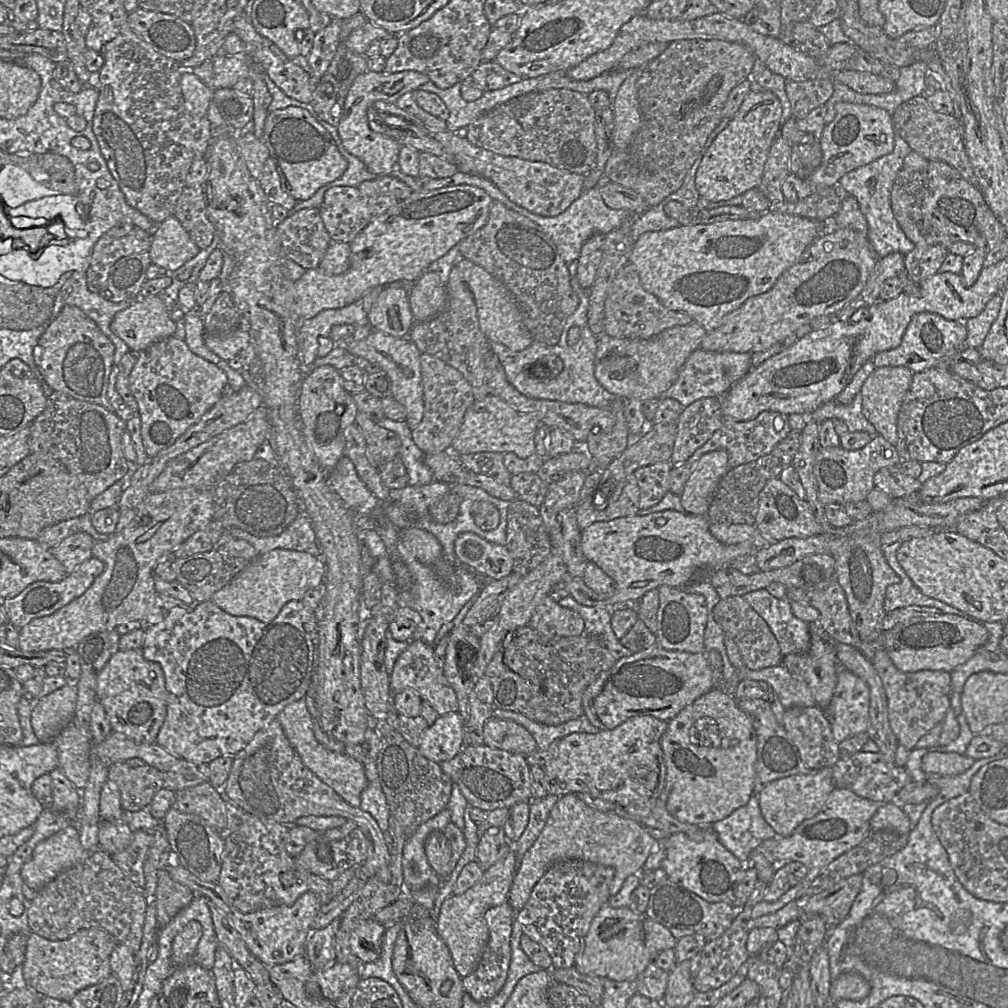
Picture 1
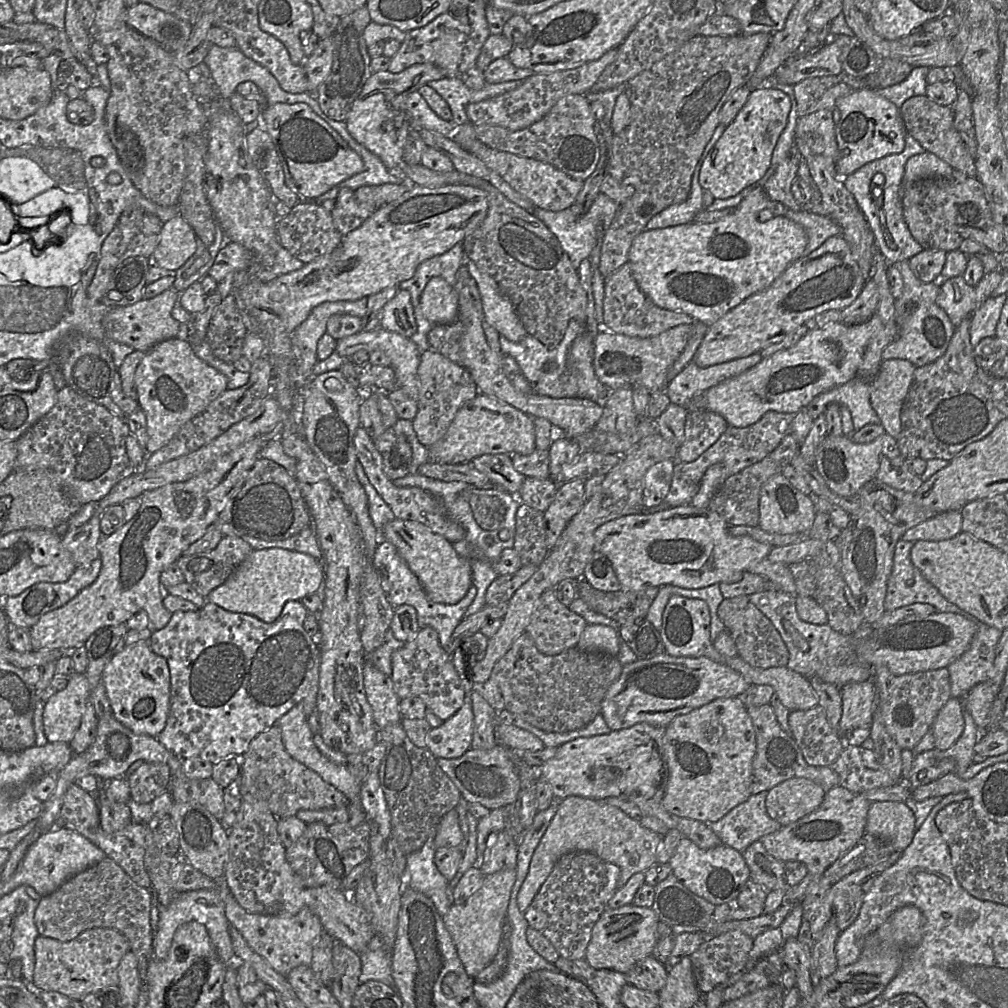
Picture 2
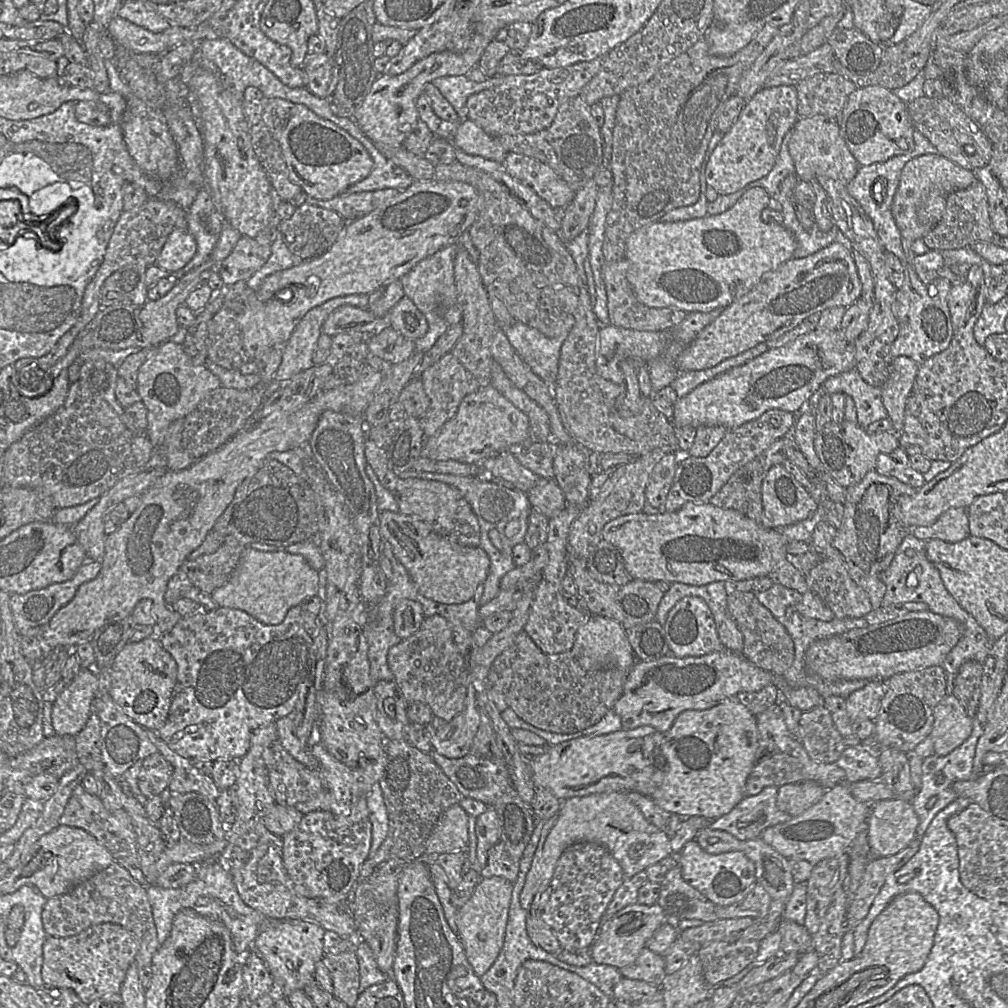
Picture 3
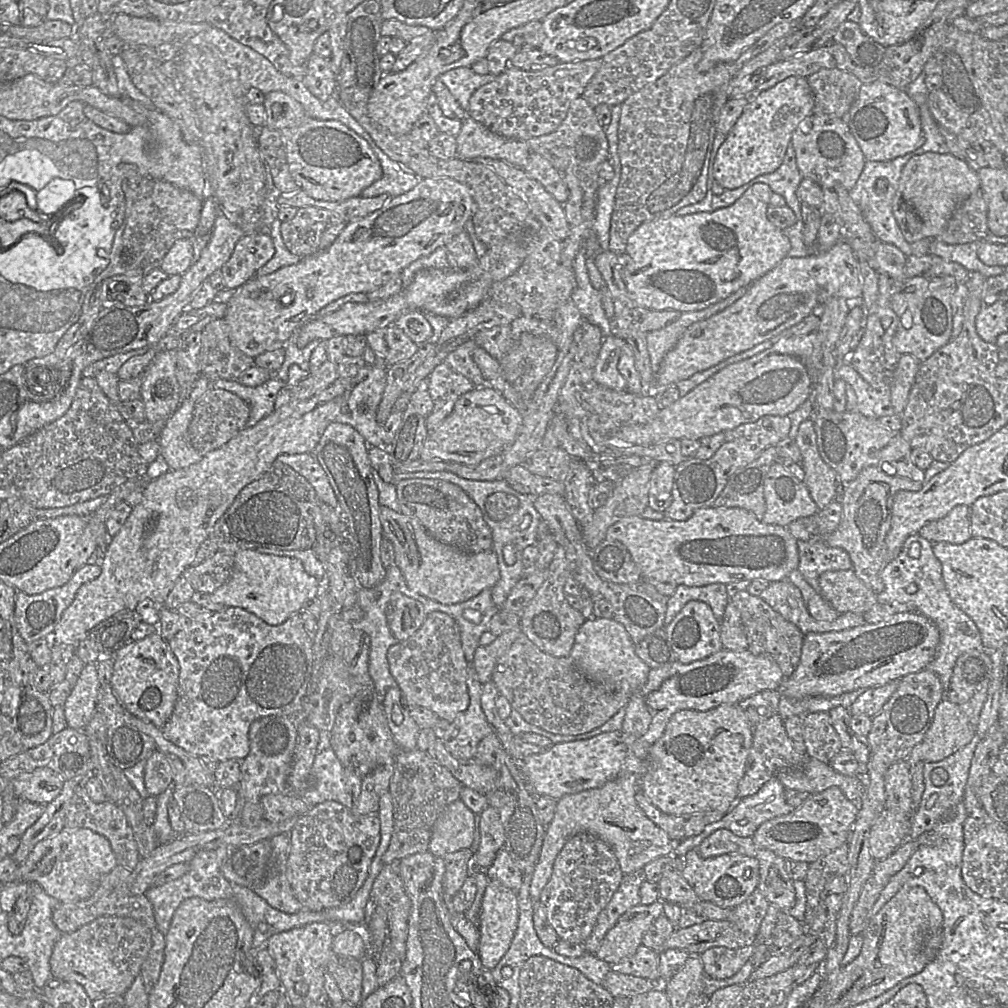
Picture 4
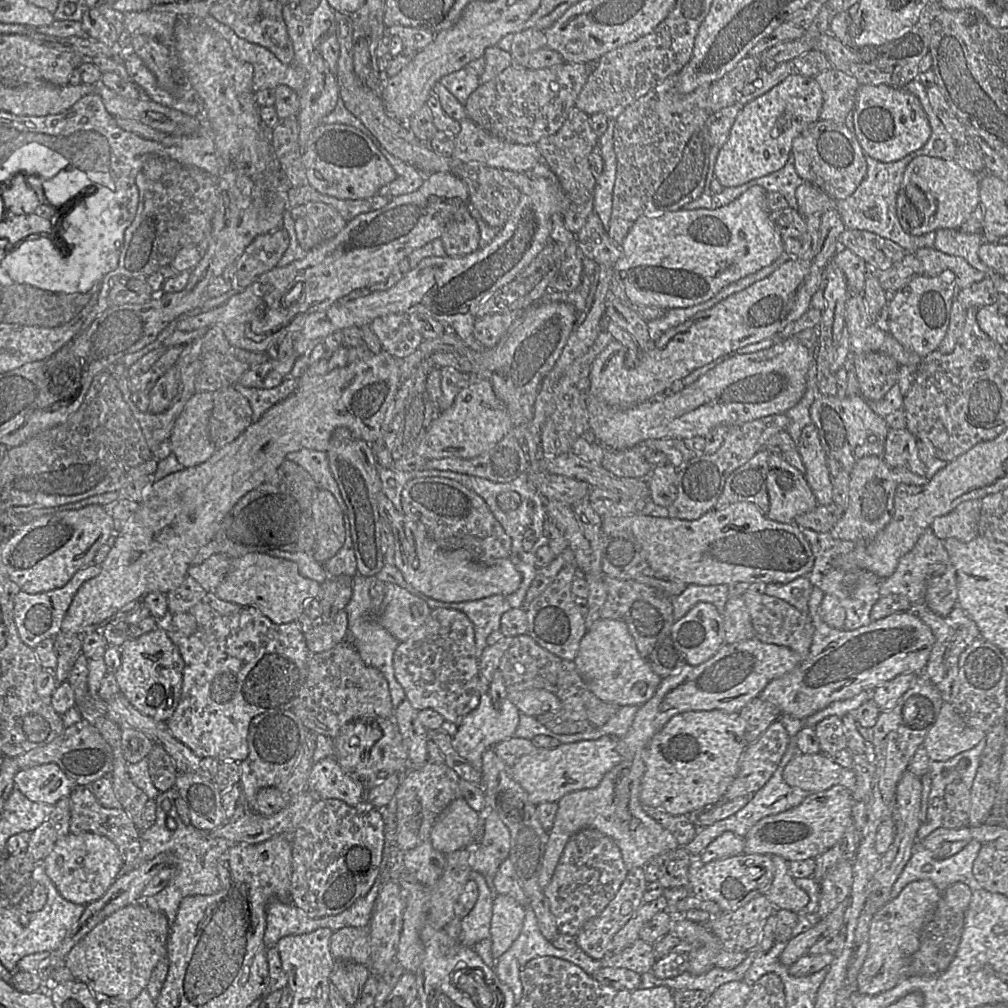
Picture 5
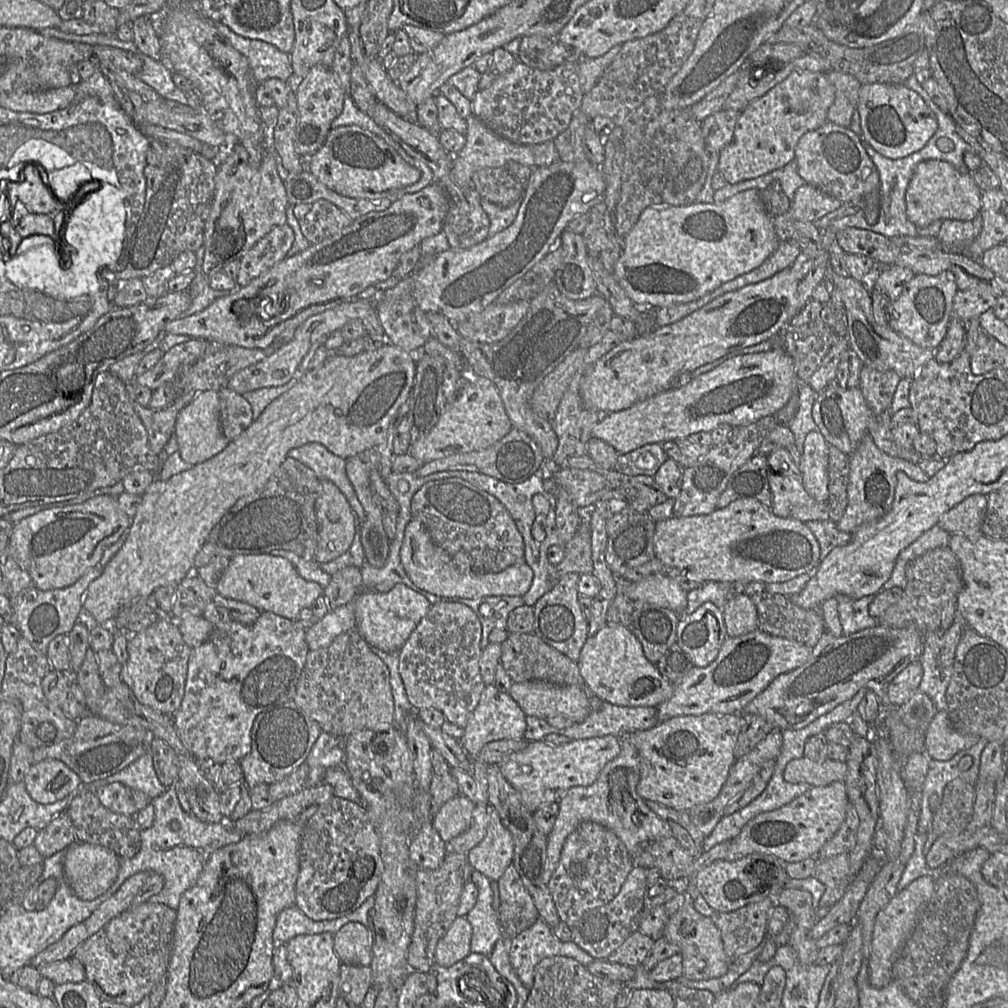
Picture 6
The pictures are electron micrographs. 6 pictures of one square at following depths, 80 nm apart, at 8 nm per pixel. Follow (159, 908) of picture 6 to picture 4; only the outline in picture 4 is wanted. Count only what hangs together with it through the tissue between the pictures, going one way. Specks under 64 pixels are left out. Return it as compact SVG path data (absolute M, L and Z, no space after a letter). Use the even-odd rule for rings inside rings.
M100 917L75 932L60 936L50 957L51 975L54 980L79 983L93 1001L116 995L123 996L134 979L141 975L141 966L151 946L151 930L143 923L130 917Z

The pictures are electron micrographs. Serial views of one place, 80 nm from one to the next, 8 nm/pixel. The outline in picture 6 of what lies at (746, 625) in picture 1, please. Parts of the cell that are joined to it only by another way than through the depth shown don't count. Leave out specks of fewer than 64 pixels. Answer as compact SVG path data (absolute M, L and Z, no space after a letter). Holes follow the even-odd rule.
M763 591L751 595L758 615L758 629L813 648L826 631L820 609L794 605L788 596Z

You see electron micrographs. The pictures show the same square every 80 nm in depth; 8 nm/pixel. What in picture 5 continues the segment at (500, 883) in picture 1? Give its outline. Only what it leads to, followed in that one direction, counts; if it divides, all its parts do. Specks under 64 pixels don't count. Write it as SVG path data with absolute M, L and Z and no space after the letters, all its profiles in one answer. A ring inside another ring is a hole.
M497 894L493 898L490 940L491 953L495 960L498 960L519 936L525 913L525 909L510 896Z

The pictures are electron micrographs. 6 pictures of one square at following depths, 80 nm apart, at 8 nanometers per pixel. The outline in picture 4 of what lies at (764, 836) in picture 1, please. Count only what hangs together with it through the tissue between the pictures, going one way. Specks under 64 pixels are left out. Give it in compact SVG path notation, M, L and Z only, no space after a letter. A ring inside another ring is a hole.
M778 775L772 777L754 795L738 799L721 820L707 825L699 835L684 838L683 840L676 842L673 854L684 857L688 851L698 849L705 838L721 828L728 829L740 837L752 837L757 828L764 822L776 817L788 815L795 810L793 806L787 804L785 791L786 787L782 784Z

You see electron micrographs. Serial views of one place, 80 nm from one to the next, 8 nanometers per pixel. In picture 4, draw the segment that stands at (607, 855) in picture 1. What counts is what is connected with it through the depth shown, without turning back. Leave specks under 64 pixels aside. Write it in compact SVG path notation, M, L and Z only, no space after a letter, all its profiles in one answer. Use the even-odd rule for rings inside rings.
M633 773L619 774L599 788L568 794L557 801L554 818L546 826L546 833L529 889L533 902L540 900L541 892L549 882L554 862L566 842L575 834L586 832L605 842L616 856L624 875L643 869L649 862L673 853L675 841L637 805L635 794L640 790L640 779Z

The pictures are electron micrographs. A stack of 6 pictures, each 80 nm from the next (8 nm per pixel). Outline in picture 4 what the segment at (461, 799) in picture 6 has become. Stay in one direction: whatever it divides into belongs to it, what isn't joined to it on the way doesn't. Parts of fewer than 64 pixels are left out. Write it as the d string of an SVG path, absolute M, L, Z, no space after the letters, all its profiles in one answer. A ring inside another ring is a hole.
M459 798L450 803L433 825L429 852L443 858L448 853L471 847L475 816Z

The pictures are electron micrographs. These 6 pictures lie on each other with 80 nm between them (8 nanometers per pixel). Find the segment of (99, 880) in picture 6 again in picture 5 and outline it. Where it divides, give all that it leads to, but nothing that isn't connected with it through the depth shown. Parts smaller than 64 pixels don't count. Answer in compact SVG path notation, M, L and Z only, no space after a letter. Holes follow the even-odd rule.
M92 832L69 833L60 838L42 863L61 896L72 903L83 905L102 898L124 865L116 845L107 837Z

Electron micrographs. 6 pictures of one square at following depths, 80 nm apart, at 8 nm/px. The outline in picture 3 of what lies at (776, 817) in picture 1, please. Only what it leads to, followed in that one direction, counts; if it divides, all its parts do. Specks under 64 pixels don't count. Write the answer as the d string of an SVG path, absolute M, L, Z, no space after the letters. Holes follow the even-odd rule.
M799 781L778 787L777 807L791 817L798 816L817 803L826 789L814 781Z

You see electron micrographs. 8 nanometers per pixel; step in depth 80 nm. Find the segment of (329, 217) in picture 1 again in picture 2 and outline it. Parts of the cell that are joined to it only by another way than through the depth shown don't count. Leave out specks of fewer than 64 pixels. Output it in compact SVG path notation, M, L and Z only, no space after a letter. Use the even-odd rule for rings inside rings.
M341 189L331 208L333 224L345 236L361 226L377 209L374 203L357 201L353 190Z

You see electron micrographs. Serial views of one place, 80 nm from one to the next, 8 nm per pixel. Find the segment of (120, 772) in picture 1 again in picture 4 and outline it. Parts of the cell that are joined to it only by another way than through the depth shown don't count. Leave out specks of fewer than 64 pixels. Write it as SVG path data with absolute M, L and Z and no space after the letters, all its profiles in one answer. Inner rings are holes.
M155 750L147 759L144 769L144 784L150 796L158 796L164 792L173 781L172 766L167 757Z

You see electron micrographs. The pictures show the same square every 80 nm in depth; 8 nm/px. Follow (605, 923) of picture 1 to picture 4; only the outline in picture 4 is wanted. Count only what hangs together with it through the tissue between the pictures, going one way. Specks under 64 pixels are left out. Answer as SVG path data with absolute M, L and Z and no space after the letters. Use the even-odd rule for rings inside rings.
M661 900L629 909L605 935L595 956L610 965L627 960L635 954L645 932L662 914L664 905Z

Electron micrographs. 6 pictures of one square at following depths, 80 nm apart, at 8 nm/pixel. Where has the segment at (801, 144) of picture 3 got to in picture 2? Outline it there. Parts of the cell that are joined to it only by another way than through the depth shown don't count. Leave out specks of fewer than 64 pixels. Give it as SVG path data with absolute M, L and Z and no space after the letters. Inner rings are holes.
M818 110L797 120L795 137L805 139L812 152L831 158L834 163L838 157L838 146L835 136L835 122L829 110Z

